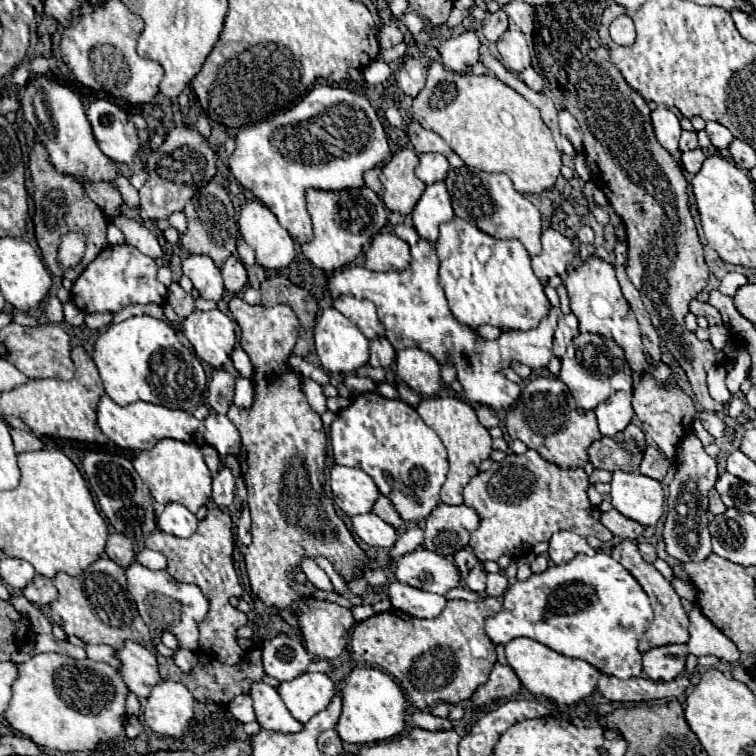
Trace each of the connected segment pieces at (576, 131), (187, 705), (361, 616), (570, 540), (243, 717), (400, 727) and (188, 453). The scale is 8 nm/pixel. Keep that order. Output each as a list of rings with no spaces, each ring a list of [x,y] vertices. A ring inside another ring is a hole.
[[[562,110],[558,114],[558,126],[560,126],[562,136],[566,136],[572,142],[576,154],[582,154],[582,132],[580,132],[580,126],[578,126],[576,118],[570,112]]]
[[[164,680],[154,686],[144,706],[144,720],[156,736],[180,738],[194,716],[194,698],[180,682]]]
[[[363,604],[360,606],[354,606],[352,608],[352,614],[357,622],[366,620],[375,614],[375,611],[370,604]]]
[[[560,530],[560,532],[556,532],[552,538],[550,538],[550,548],[548,548],[548,554],[550,554],[550,558],[552,558],[552,562],[554,564],[566,564],[570,558],[574,558],[574,554],[588,554],[588,556],[594,556],[596,554],[596,550],[592,550],[590,546],[588,546],[588,542],[582,538],[582,536],[578,536],[578,534],[574,534],[574,532],[570,532],[570,530]]]
[[[240,694],[236,696],[230,704],[228,704],[228,712],[238,718],[240,722],[248,722],[248,720],[256,720],[254,710],[252,710],[252,700],[248,694]]]
[[[354,668],[342,682],[342,714],[336,724],[336,732],[344,742],[370,744],[388,740],[404,732],[406,698],[402,688],[378,668]]]
[[[172,438],[158,440],[152,450],[138,453],[132,460],[136,472],[142,482],[148,486],[152,498],[160,504],[178,502],[186,506],[192,514],[198,512],[200,506],[206,506],[212,496],[212,474],[202,458],[202,450],[198,446],[190,446],[186,442],[178,442]]]

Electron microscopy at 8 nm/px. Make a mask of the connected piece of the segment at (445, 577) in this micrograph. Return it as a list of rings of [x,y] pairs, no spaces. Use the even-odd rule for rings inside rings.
[[[426,548],[404,554],[396,562],[394,576],[402,584],[436,594],[446,594],[450,588],[460,586],[460,574],[454,562]]]

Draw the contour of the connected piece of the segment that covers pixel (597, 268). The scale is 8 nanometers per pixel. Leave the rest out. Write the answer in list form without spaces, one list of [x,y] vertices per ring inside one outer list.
[[[592,256],[578,270],[572,270],[568,274],[564,286],[570,294],[572,312],[576,314],[576,318],[580,322],[580,332],[596,332],[602,336],[612,336],[626,350],[628,360],[632,360],[632,362],[644,360],[638,322],[636,322],[636,316],[630,310],[626,298],[622,296],[622,290],[616,280],[612,264]]]

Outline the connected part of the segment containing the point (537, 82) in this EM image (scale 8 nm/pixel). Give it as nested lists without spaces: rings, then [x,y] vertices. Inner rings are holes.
[[[526,68],[526,70],[520,74],[520,80],[522,80],[528,88],[532,88],[534,92],[542,92],[542,90],[544,90],[544,78],[542,78],[540,74],[536,74],[534,68]]]

